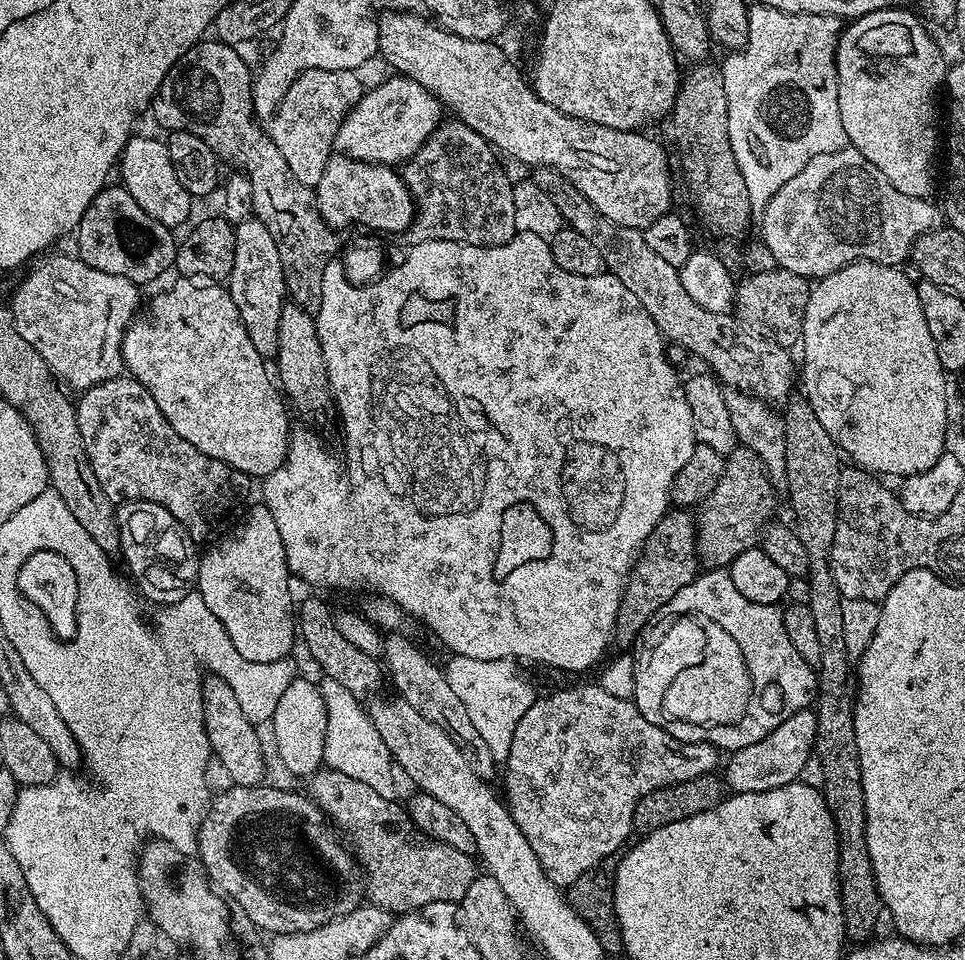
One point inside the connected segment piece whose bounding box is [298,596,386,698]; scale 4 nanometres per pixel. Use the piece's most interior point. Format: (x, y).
(360, 673)

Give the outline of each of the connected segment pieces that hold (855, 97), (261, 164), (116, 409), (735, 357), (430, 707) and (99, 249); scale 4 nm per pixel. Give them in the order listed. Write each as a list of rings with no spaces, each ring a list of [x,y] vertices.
[[[903,6],[894,8],[883,8],[882,10],[874,10],[865,16],[857,16],[851,21],[852,24],[843,29],[839,40],[836,42],[836,81],[838,82],[838,114],[842,114],[842,130],[846,130],[846,138],[848,144],[858,150],[858,154],[862,154],[862,158],[866,158],[866,162],[874,162],[874,166],[878,166],[878,170],[882,174],[886,174],[886,178],[890,178],[890,186],[894,186],[894,190],[902,190],[902,194],[910,194],[911,196],[931,197],[932,192],[932,159],[936,156],[936,95],[941,95],[942,85],[946,80],[946,63],[944,64],[944,56],[940,53],[938,45],[932,41],[930,33],[924,29],[923,24],[916,18],[912,12],[907,12]]]
[[[215,38],[201,39],[200,43],[195,44],[190,50],[186,50],[186,54],[182,54],[182,58],[178,58],[174,62],[174,66],[166,74],[166,78],[162,78],[162,86],[158,86],[156,96],[152,99],[150,105],[151,115],[156,115],[158,123],[164,127],[164,130],[179,130],[181,132],[189,132],[190,134],[198,134],[198,138],[202,138],[202,142],[206,142],[206,146],[210,146],[210,150],[214,150],[214,154],[220,157],[221,161],[228,162],[233,160],[235,167],[239,171],[245,173],[250,178],[250,183],[253,186],[253,208],[255,219],[262,221],[266,226],[266,230],[270,230],[270,234],[274,234],[274,242],[278,242],[278,254],[284,263],[284,286],[287,295],[298,306],[302,306],[302,310],[315,314],[322,306],[322,274],[324,267],[328,265],[329,253],[327,236],[330,235],[328,224],[324,221],[324,216],[320,212],[319,205],[316,204],[316,193],[311,187],[305,186],[302,182],[298,182],[298,178],[291,173],[289,166],[286,163],[286,158],[282,158],[282,154],[278,154],[278,146],[274,146],[271,135],[267,131],[264,132],[259,128],[257,117],[252,111],[252,81],[254,79],[253,69],[248,69],[248,64],[239,56],[237,49],[231,44],[224,44],[222,41]]]
[[[121,374],[93,388],[83,389],[79,396],[75,401],[78,428],[82,430],[82,442],[86,442],[86,454],[90,458],[90,466],[94,466],[94,475],[97,476],[102,490],[106,490],[106,498],[110,498],[113,502],[123,502],[126,500],[154,502],[158,506],[170,510],[170,514],[174,514],[174,518],[187,530],[190,538],[197,542],[203,542],[203,540],[206,540],[205,542],[211,541],[233,519],[232,511],[243,502],[244,495],[248,492],[250,478],[242,470],[234,470],[234,466],[230,466],[218,458],[210,458],[210,454],[202,454],[202,450],[198,450],[198,446],[186,442],[186,438],[182,438],[182,434],[178,434],[174,431],[174,426],[170,426],[170,422],[166,422],[162,410],[158,410],[158,402],[154,402],[154,398],[150,398],[150,390],[146,390],[146,386],[142,386],[137,380],[132,379],[127,374]]]
[[[538,168],[531,173],[530,179],[550,194],[550,202],[558,206],[558,214],[562,214],[565,225],[578,230],[578,234],[584,235],[597,248],[598,254],[602,254],[605,269],[616,276],[626,290],[634,290],[634,298],[638,298],[646,314],[654,318],[665,341],[677,340],[686,351],[701,356],[713,368],[709,369],[718,377],[719,383],[724,386],[729,384],[729,389],[747,392],[772,406],[787,401],[793,395],[793,353],[789,349],[747,330],[736,336],[738,321],[735,315],[711,313],[694,302],[679,280],[680,270],[670,266],[670,262],[664,261],[659,254],[654,254],[654,250],[650,250],[650,246],[646,246],[641,229],[618,226],[613,220],[605,218],[594,202],[562,178],[562,174],[552,168]]]
[[[388,634],[383,637],[382,660],[386,665],[390,684],[396,687],[395,695],[399,699],[410,702],[410,706],[414,706],[414,710],[418,710],[418,714],[422,714],[422,718],[442,726],[442,730],[446,730],[446,734],[450,734],[456,739],[458,750],[462,750],[466,762],[470,762],[470,766],[479,776],[492,778],[495,772],[497,775],[498,762],[490,754],[485,740],[478,735],[474,722],[470,722],[470,713],[466,711],[466,706],[462,706],[458,694],[454,694],[444,673],[444,668],[436,665],[414,641],[407,640],[406,637],[407,635],[404,634]]]
[[[123,186],[112,187],[103,188],[94,202],[86,206],[86,214],[82,214],[80,227],[74,232],[76,244],[80,247],[78,256],[94,266],[94,270],[102,270],[118,278],[130,278],[130,282],[145,286],[175,265],[178,240],[172,237],[175,236],[173,229],[150,218],[150,214],[134,202]]]

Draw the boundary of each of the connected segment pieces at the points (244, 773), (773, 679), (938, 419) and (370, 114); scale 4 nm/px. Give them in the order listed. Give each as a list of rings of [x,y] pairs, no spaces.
[[[208,674],[202,680],[204,698],[204,729],[212,747],[213,757],[224,767],[233,785],[255,788],[264,776],[264,744],[256,733],[257,725],[242,710],[238,694],[224,680],[223,675]]]
[[[704,570],[659,608],[632,646],[635,662],[633,703],[648,716],[682,716],[726,724],[728,752],[754,745],[794,714],[815,703],[816,671],[786,635],[783,611],[775,604],[742,598],[727,570]]]
[[[859,260],[834,270],[834,274],[819,277],[811,285],[812,293],[806,302],[804,325],[800,331],[799,351],[804,351],[804,392],[808,405],[818,414],[826,434],[834,438],[837,448],[853,465],[859,466],[881,477],[913,476],[922,470],[930,470],[938,458],[945,455],[944,439],[948,436],[948,384],[942,362],[938,362],[938,350],[934,350],[934,338],[930,338],[930,329],[926,326],[926,314],[922,314],[922,302],[918,302],[918,290],[914,280],[899,267],[891,264],[879,264],[869,260]]]
[[[392,74],[389,80],[381,82],[377,88],[369,87],[364,97],[350,110],[350,114],[342,122],[342,126],[336,135],[335,151],[340,154],[353,156],[355,160],[364,160],[368,164],[386,164],[400,166],[411,160],[420,147],[430,138],[435,128],[441,127],[442,105],[440,99],[430,94],[418,82],[414,82],[409,76]]]

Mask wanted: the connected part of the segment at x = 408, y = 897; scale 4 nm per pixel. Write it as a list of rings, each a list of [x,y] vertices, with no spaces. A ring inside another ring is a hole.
[[[325,767],[312,773],[310,783],[312,783],[310,789],[312,801],[323,810],[325,817],[337,829],[345,828],[348,831],[347,843],[366,881],[367,903],[377,904],[379,908],[384,908],[393,914],[403,914],[414,912],[422,906],[430,906],[430,902],[456,904],[463,900],[466,890],[470,890],[470,884],[478,875],[477,861],[469,853],[454,850],[454,846],[443,844],[440,840],[426,838],[425,833],[417,829],[415,819],[403,803],[398,804],[395,799],[387,800],[370,786],[366,786],[365,782],[360,782],[356,778],[350,778],[344,773]]]

